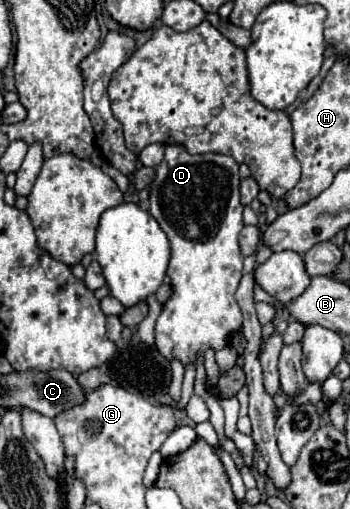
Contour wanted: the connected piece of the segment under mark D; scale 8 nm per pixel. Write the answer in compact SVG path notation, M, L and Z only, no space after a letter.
M166 145L162 163L156 167L156 177L150 185L150 215L168 235L172 255L168 277L172 279L172 297L164 303L156 321L156 347L168 359L180 359L184 365L194 361L198 351L208 347L220 349L230 341L230 333L242 327L242 313L234 299L234 291L242 279L242 253L238 237L242 223L239 165L230 155L204 153L190 155L182 145Z

